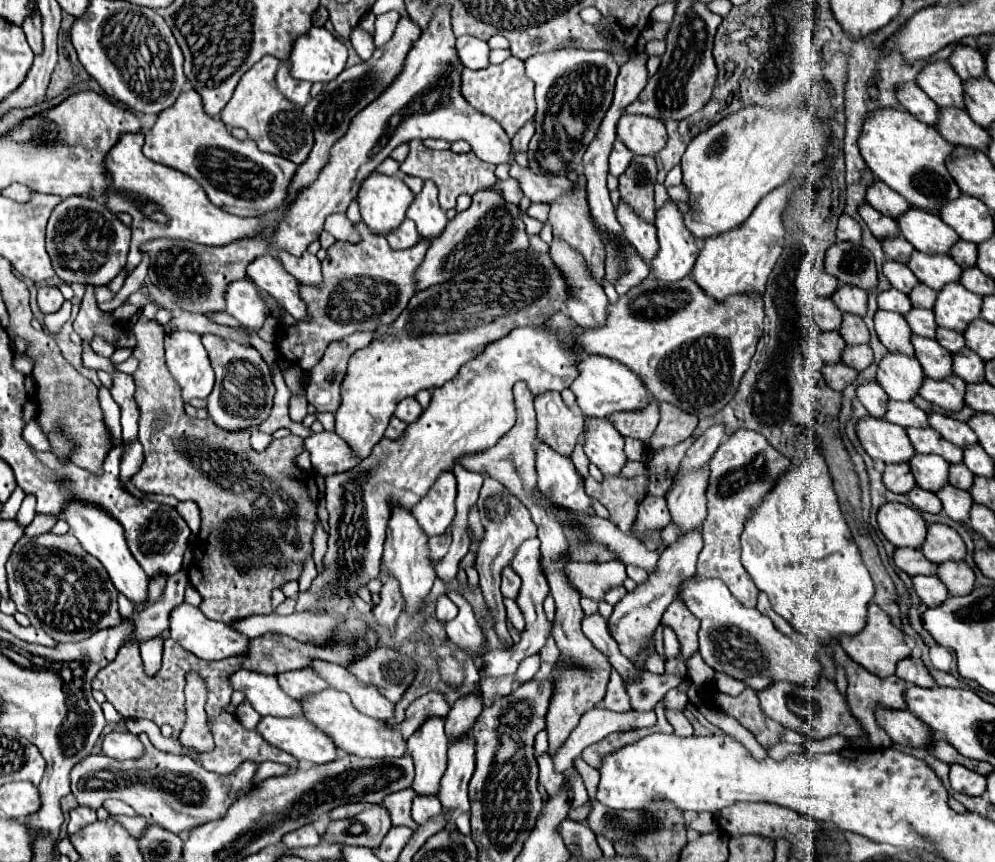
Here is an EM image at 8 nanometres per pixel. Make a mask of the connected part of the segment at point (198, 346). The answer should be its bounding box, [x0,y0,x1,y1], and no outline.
[166,330,214,402]

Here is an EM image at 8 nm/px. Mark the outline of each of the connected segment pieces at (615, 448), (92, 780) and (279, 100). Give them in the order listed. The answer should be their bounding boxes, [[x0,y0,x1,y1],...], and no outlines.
[[582,418,624,476],[70,734,256,834],[220,56,312,166]]

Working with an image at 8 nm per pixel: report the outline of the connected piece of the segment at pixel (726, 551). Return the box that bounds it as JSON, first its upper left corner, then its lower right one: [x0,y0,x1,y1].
[696,430,790,608]

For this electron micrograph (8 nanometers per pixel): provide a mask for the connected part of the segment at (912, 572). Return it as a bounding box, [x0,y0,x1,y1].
[892,548,934,576]

